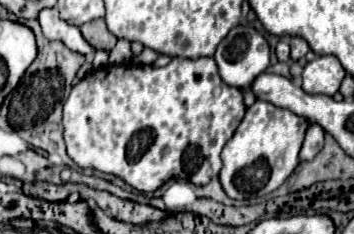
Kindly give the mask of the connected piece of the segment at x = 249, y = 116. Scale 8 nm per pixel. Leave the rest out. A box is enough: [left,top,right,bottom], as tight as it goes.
[219,100,309,200]

